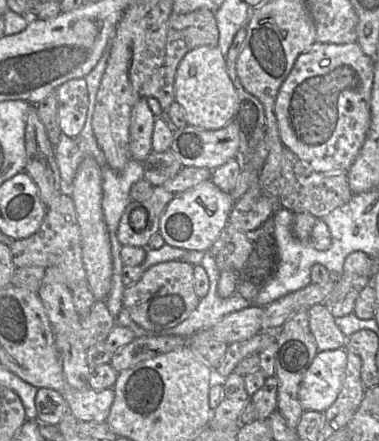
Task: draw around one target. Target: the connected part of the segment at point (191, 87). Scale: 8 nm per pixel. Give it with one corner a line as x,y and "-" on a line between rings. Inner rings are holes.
199,46
183,57
175,76
175,101
185,109
188,125
218,130
235,119
238,95
218,46

